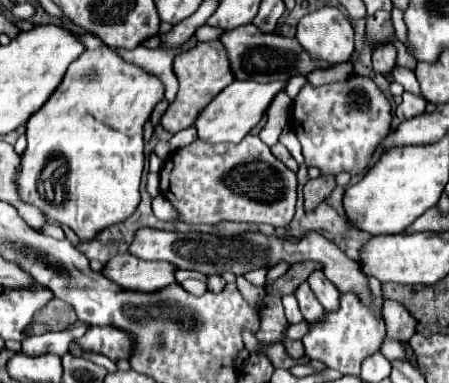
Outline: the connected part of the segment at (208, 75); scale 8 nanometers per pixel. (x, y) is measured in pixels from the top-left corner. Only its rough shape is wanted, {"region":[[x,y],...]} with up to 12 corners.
{"region":[[197,42],[173,60],[179,92],[159,126],[175,134],[233,82],[225,48]]}

